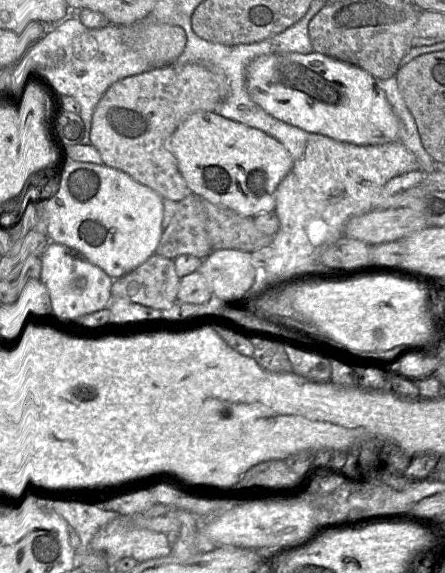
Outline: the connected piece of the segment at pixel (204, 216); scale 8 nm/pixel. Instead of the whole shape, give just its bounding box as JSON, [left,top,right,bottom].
[155,194,271,260]

